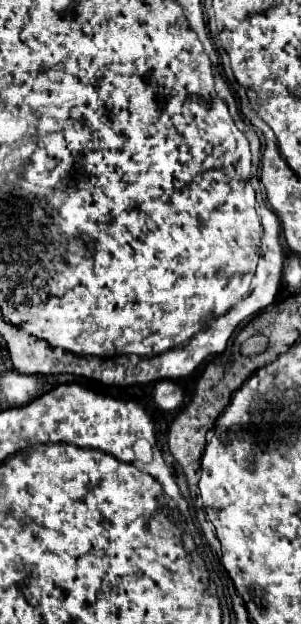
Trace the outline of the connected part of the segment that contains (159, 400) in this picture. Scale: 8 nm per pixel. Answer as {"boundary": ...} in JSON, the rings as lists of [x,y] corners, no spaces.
{"boundary":[[[161,380],[155,384],[153,400],[161,410],[175,410],[183,404],[183,390],[173,380]]]}

